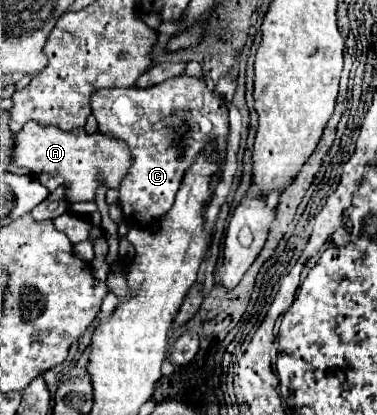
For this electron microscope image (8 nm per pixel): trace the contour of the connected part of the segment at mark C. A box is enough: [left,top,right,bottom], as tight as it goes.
[90,75,228,225]

